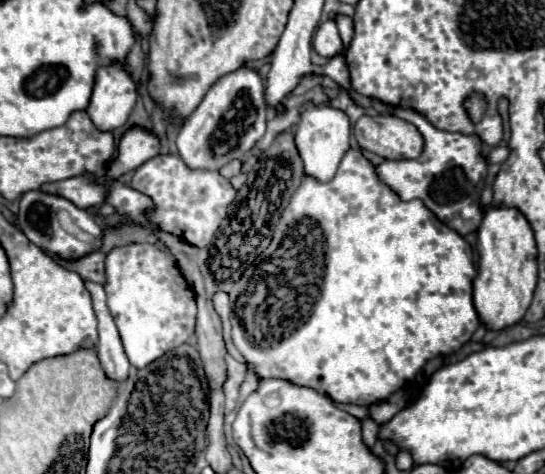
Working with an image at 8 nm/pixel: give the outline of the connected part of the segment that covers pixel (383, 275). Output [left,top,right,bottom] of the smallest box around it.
[229,148,481,406]

